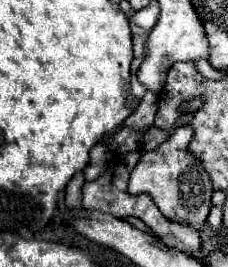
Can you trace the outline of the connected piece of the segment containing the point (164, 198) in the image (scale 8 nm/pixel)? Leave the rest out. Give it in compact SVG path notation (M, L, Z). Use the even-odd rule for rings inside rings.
M186 124L186 126L180 126L156 150L144 152L138 166L130 174L128 192L130 194L142 194L142 192L150 194L166 218L176 220L176 222L188 222L196 230L200 230L212 208L212 202L210 202L212 180L204 168L204 162L200 162L200 158L196 158L188 150L192 136L194 136L194 128Z

